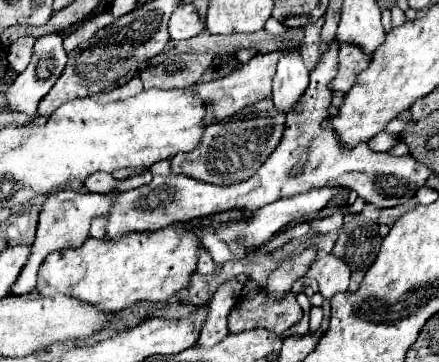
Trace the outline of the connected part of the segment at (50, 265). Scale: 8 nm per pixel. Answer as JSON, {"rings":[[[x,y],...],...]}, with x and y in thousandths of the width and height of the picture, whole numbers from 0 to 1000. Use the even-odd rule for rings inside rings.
{"rings":[[[415,619],[328,646],[301,641],[273,657],[200,657],[182,685],[118,696],[91,735],[82,801],[96,823],[146,812],[219,840],[237,862],[278,856],[314,829],[374,834],[428,785],[456,680],[437,630]]]}

